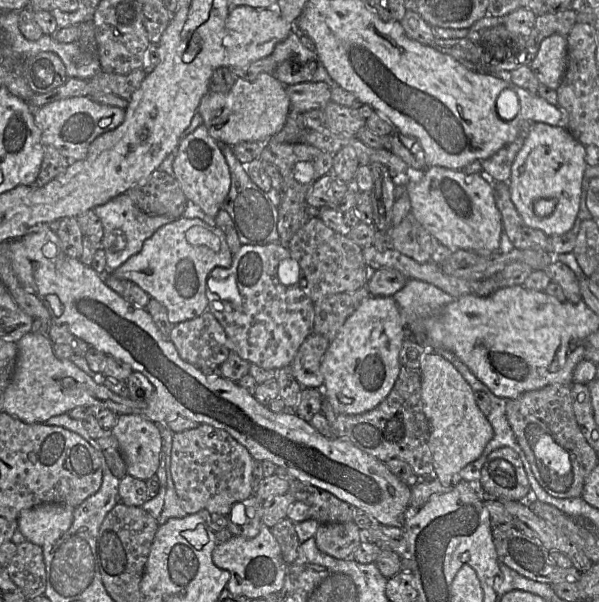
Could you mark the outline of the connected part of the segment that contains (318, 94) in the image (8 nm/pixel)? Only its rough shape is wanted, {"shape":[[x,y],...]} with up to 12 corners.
{"shape":[[325,82],[286,87],[291,109],[323,109],[331,101]]}

